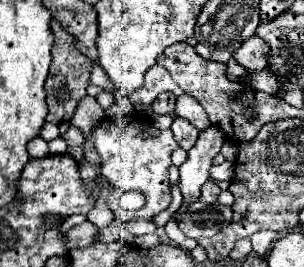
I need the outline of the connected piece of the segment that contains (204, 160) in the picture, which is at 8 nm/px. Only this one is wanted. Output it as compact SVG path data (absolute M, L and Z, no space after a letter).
M208 126L206 130L200 132L194 148L188 150L188 158L180 166L180 188L184 194L184 202L182 202L182 208L178 210L176 218L182 216L184 208L190 202L198 200L202 184L206 180L210 180L212 158L220 152L222 144L224 144L224 134L216 126Z

